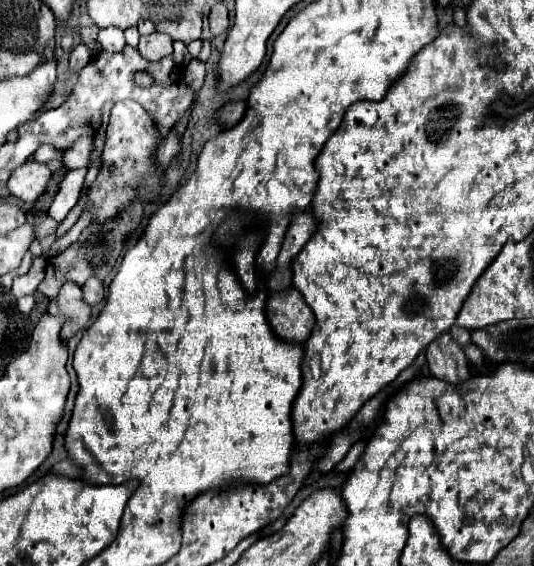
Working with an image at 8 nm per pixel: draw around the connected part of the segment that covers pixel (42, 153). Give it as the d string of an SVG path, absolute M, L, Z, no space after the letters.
M39 146L39 148L35 150L35 154L33 154L33 158L39 160L39 162L49 162L49 160L53 160L53 158L59 158L59 160L61 160L61 156L63 156L63 152L55 150L53 146Z

